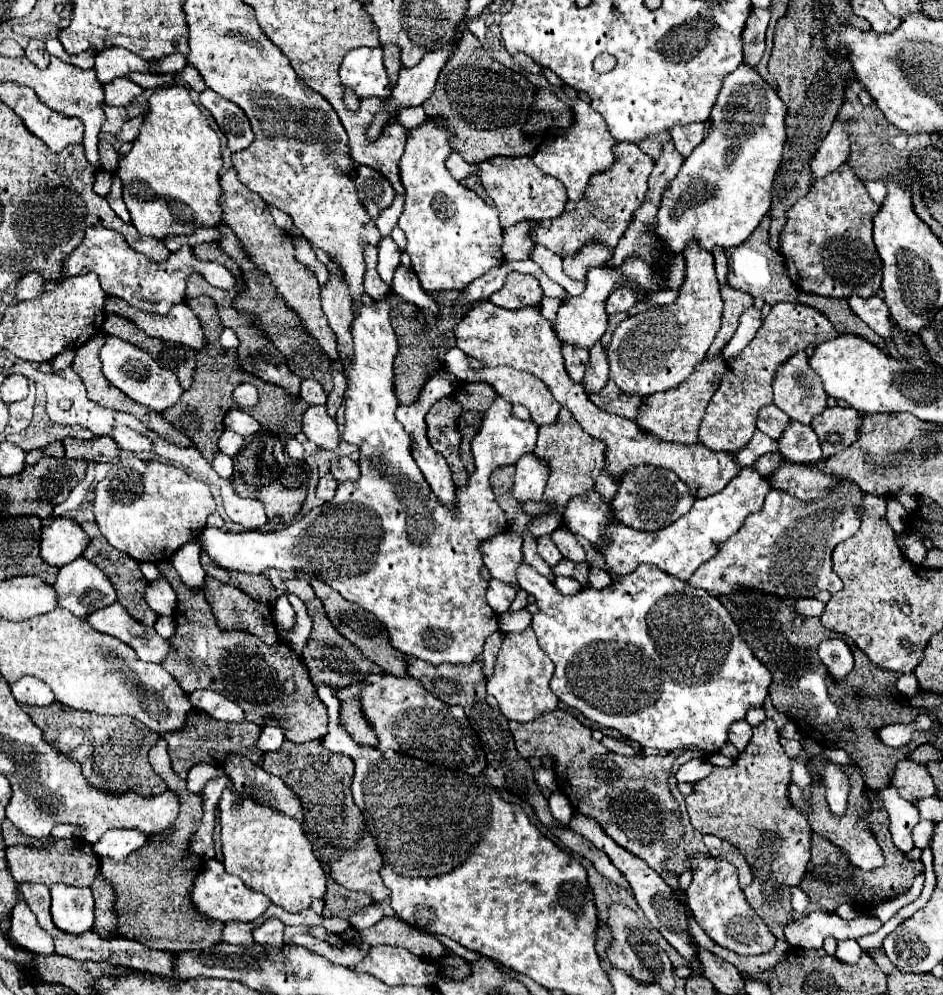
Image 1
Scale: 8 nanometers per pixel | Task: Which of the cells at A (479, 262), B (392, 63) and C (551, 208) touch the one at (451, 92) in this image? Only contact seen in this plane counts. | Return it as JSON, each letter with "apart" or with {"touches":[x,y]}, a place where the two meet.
{"A":{"touches":[441,123]},"B":"apart","C":{"touches":[488,158]}}

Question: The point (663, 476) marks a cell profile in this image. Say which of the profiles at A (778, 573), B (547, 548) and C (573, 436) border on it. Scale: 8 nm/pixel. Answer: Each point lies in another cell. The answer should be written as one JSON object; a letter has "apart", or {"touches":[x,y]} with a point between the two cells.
{"A":"apart","B":"apart","C":{"touches":[616,492]}}

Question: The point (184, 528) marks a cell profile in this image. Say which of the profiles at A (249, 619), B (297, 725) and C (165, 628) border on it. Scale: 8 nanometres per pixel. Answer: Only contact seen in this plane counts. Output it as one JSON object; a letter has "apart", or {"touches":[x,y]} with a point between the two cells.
{"A":"apart","B":{"touches":[162,560]},"C":"apart"}

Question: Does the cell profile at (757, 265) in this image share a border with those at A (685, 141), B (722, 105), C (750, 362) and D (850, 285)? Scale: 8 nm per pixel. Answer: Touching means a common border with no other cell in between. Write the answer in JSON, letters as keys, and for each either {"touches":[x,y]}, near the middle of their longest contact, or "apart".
{"A":"apart","B":{"touches":[748,236]},"C":{"touches":[784,301]},"D":{"touches":[787,271]}}

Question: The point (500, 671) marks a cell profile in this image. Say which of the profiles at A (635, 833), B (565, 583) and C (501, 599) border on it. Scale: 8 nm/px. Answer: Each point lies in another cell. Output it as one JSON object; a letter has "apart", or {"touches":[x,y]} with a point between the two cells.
{"A":{"touches":[534,718]},"B":"apart","C":"apart"}

